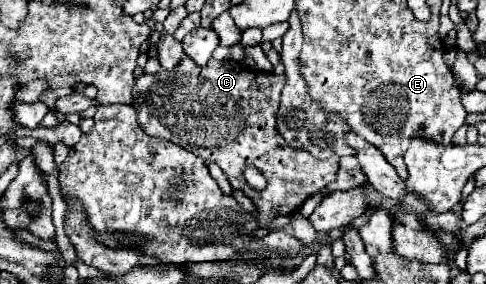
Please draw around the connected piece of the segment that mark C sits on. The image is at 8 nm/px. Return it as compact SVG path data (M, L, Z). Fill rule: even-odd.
M188 56L180 60L180 64L174 70L160 70L158 74L142 74L136 80L134 86L134 102L132 106L138 110L138 122L142 130L146 130L150 136L170 140L196 156L200 156L204 162L214 160L224 174L228 176L234 190L242 190L248 198L252 198L252 204L258 210L258 222L262 226L270 224L278 216L288 216L300 210L306 198L320 192L324 186L336 180L338 174L338 156L318 160L306 150L296 150L286 144L286 140L276 130L276 112L280 104L280 92L284 88L286 78L276 76L272 72L262 72L256 68L250 68L242 62L234 60L212 60L204 68L196 66ZM244 166L256 166L264 172L268 186L262 192L254 192L246 186L242 170Z

